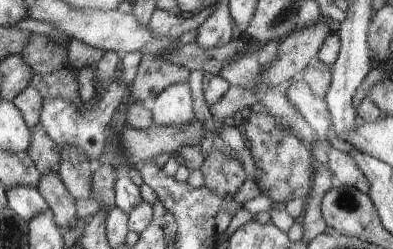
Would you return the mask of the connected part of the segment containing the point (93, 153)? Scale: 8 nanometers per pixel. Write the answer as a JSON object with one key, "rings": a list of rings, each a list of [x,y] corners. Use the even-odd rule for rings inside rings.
{"rings":[[[121,79],[113,81],[109,85],[106,95],[99,101],[99,105],[94,110],[81,110],[69,101],[62,99],[60,96],[50,96],[43,99],[42,109],[40,112],[41,126],[46,130],[48,137],[60,146],[71,145],[81,149],[86,157],[95,166],[99,164],[98,159],[104,149],[108,136],[112,136],[112,131],[108,128],[112,114],[116,107],[126,100],[126,89],[128,84]]]}

